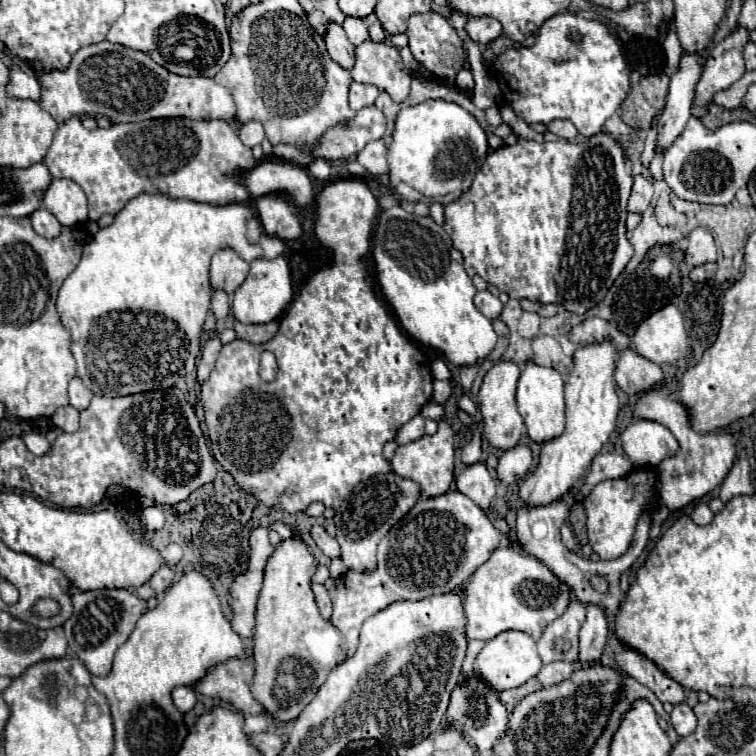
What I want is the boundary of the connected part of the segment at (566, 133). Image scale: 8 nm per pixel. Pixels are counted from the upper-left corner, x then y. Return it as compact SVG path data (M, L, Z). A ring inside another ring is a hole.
M552 121L548 125L548 131L558 135L558 137L562 137L562 139L568 139L568 141L578 137L578 129L574 129L572 121Z

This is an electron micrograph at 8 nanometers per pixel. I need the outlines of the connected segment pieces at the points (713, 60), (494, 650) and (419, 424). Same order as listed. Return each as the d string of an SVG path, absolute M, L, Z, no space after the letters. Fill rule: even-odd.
M736 27L728 37L710 47L704 73L696 85L698 105L708 105L714 93L728 89L734 81L738 81L746 73L744 69L746 43L748 43L748 31L744 27Z
M504 631L500 635L496 635L494 639L490 639L484 645L484 649L478 653L476 665L474 665L474 671L498 691L524 685L540 669L542 669L542 659L538 657L536 641L530 635L520 633L520 631Z
M416 415L412 421L408 421L398 433L396 433L396 443L406 445L410 441L416 441L418 437L424 435L424 417Z

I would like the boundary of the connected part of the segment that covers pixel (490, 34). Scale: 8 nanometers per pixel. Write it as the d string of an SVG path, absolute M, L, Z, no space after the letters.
M468 17L464 29L468 37L480 45L488 45L502 35L502 25L492 17Z

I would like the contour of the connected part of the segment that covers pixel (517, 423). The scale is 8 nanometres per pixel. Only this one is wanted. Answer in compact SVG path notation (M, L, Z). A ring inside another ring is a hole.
M498 361L484 377L476 405L484 417L484 437L488 443L500 451L508 451L518 445L520 437L526 433L524 419L516 409L516 383L520 377L520 367L514 361Z

